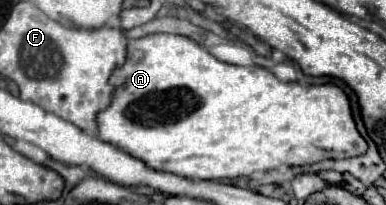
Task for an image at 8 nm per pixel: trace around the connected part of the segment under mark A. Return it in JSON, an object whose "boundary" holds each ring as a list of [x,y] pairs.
{"boundary":[[[154,33],[154,35],[140,37],[140,39],[130,39],[128,45],[126,45],[126,61],[118,69],[114,69],[114,73],[110,77],[110,85],[114,87],[110,105],[96,115],[98,139],[104,141],[104,143],[112,143],[114,147],[126,151],[128,155],[144,161],[150,169],[174,173],[178,177],[186,177],[186,179],[192,179],[192,181],[236,179],[236,177],[246,177],[254,171],[272,171],[280,165],[302,167],[302,165],[318,163],[322,159],[344,159],[344,157],[356,157],[356,155],[366,153],[366,141],[356,131],[356,123],[354,123],[352,113],[350,113],[350,101],[340,87],[336,87],[336,85],[308,85],[308,87],[304,87],[300,83],[282,83],[270,71],[266,71],[258,65],[238,67],[238,65],[222,63],[208,49],[200,47],[198,43],[194,43],[192,39],[182,37],[182,35]]]}

